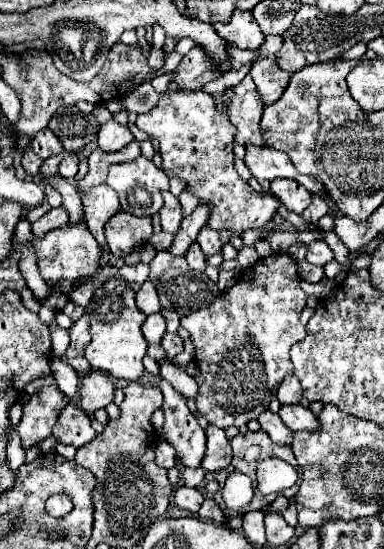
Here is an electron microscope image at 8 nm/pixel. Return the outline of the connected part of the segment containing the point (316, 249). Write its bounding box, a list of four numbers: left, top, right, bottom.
[305,240,333,266]

